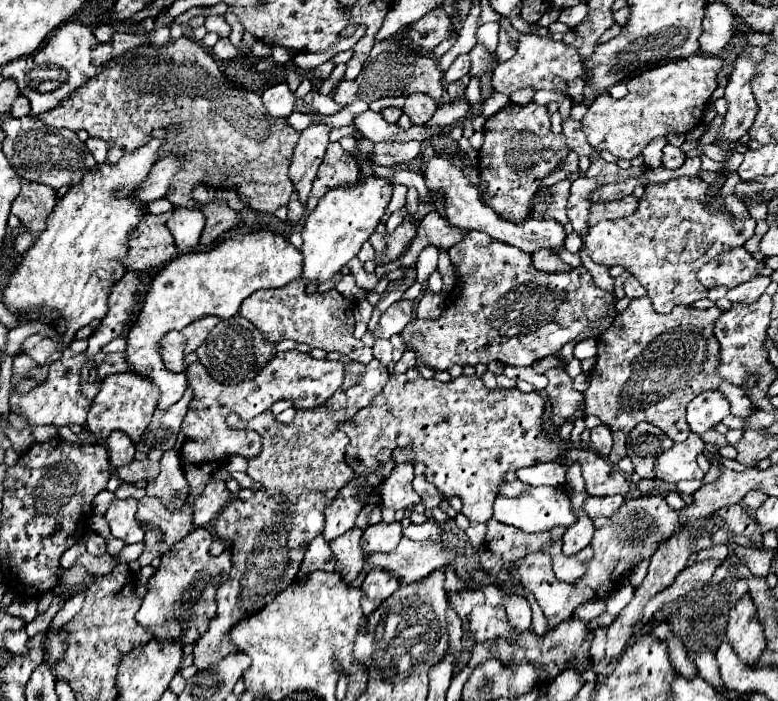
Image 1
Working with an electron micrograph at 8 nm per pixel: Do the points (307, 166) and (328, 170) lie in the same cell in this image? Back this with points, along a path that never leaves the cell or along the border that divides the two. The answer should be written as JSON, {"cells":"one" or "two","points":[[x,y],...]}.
{"cells":"two","points":[[306,206],[313,181],[316,179],[319,165],[323,162],[325,151],[330,142]]}

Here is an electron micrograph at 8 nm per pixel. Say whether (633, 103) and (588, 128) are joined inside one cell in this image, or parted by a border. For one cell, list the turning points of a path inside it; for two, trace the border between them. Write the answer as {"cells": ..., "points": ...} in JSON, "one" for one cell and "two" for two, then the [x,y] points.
{"cells":"one","points":[[625,117]]}

